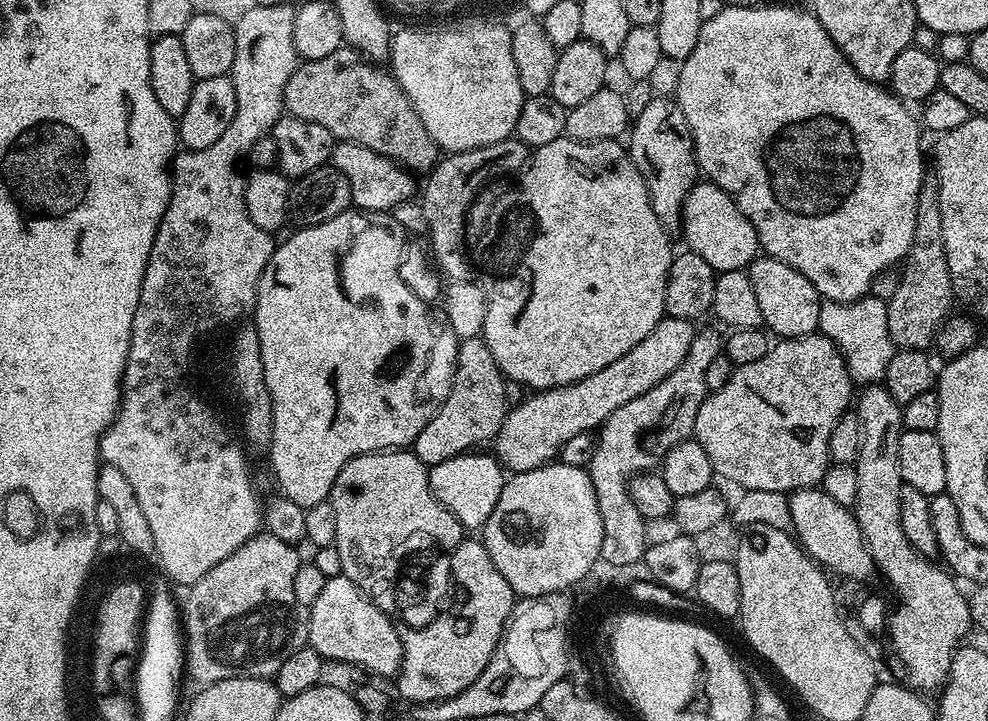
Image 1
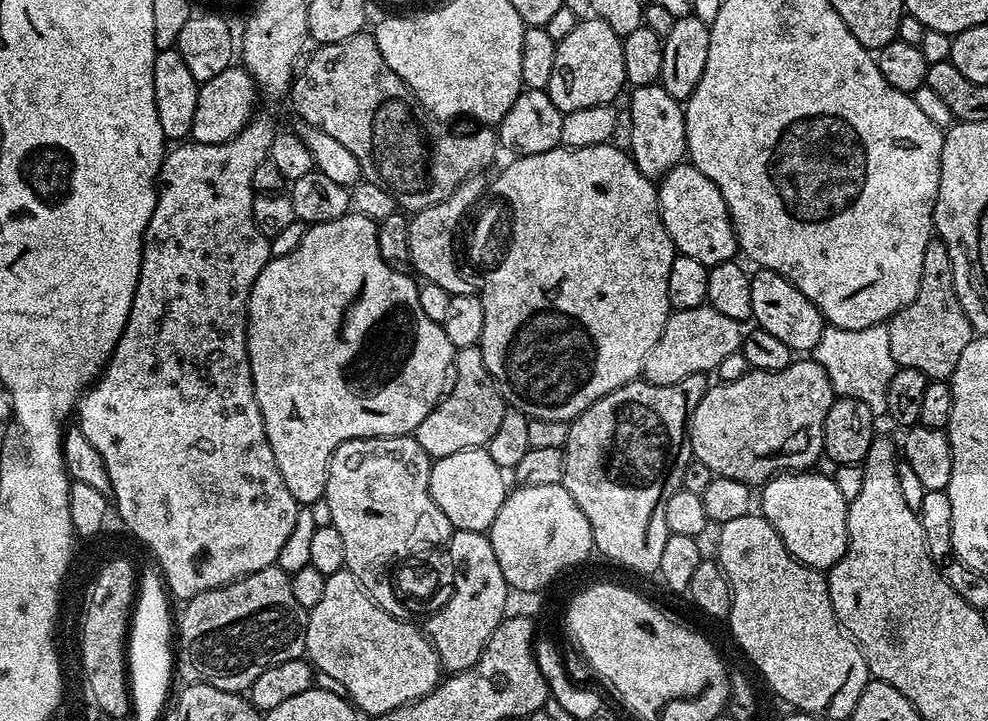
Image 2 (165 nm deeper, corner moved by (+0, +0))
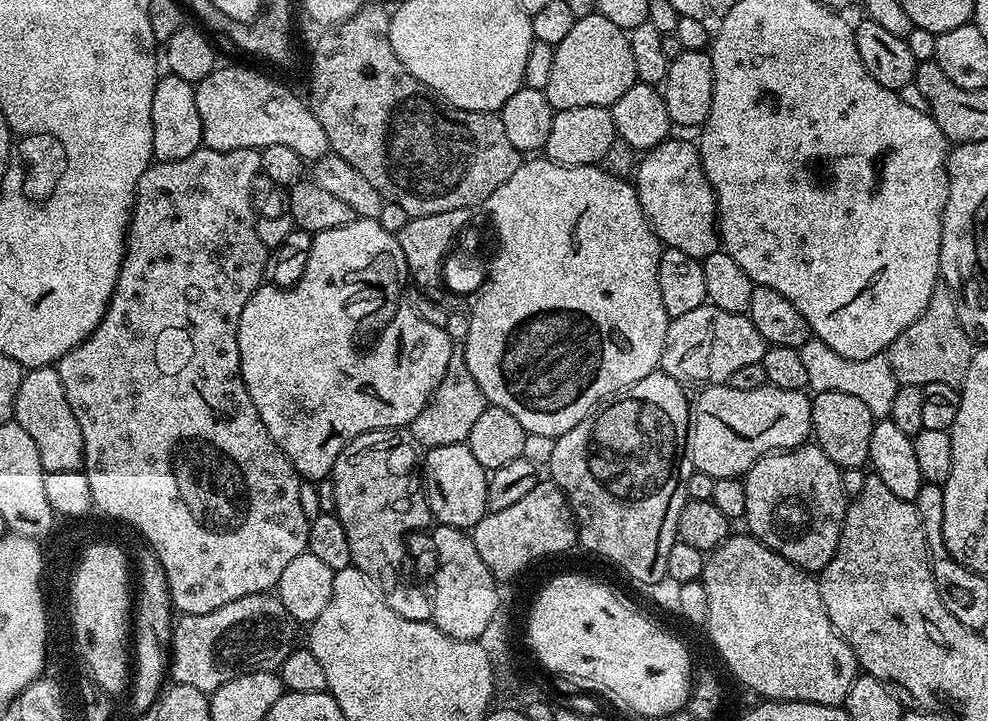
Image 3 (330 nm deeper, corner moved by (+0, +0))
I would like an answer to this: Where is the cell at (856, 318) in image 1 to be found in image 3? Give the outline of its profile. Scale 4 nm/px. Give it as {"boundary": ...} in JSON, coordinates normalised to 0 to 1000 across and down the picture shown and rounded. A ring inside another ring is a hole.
{"boundary":[[[820,469],[810,483],[810,490],[815,506],[819,540],[823,545],[847,541],[864,546],[880,564],[884,581],[898,581],[902,576],[910,533],[896,492],[877,498],[854,497],[852,492],[845,491],[840,480],[825,469]]]}

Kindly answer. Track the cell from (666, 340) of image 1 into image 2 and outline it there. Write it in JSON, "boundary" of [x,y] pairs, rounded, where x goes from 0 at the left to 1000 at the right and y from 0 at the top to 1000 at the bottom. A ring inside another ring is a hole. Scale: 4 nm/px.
{"boundary":[[[716,424],[681,431],[670,458],[670,469],[666,469],[666,474],[662,474],[658,484],[658,491],[654,491],[651,526],[657,534],[671,535],[685,533],[699,521],[724,517],[731,497],[749,487],[753,463],[750,445],[735,441],[735,436],[727,436],[727,430]]]}

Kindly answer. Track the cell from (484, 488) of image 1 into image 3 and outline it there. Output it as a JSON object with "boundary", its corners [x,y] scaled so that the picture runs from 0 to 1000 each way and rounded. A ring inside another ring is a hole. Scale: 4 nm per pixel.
{"boundary":[[[473,614],[432,623],[427,638],[427,649],[431,656],[433,700],[438,717],[445,727],[476,735],[495,709],[495,656],[484,644]]]}

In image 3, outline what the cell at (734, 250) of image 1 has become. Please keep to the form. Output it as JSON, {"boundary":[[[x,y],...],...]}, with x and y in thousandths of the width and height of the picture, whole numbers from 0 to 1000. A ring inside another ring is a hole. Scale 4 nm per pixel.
{"boundary":[[[671,194],[665,205],[658,205],[643,229],[642,254],[669,340],[690,347],[706,362],[712,362],[730,343],[725,266],[715,247],[709,227],[709,207],[696,194]]]}

